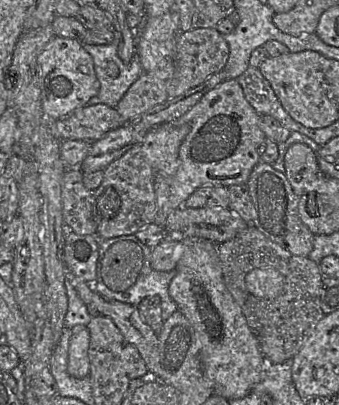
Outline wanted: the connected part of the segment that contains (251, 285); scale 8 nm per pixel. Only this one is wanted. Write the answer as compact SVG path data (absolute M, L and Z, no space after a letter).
M273 267L255 268L245 276L245 285L255 297L272 300L281 294L284 277Z

